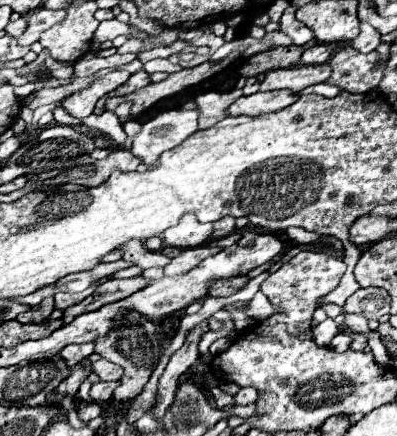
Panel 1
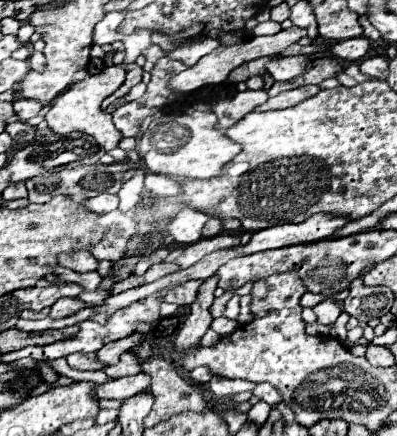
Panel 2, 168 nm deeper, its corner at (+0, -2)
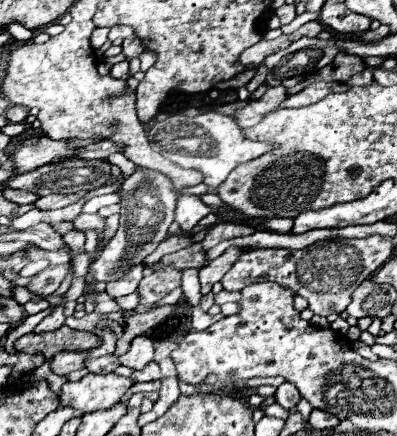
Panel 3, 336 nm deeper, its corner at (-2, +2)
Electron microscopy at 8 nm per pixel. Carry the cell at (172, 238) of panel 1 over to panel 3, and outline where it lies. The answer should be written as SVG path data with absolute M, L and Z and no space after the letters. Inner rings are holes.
M180 194L178 196L176 222L180 224L182 232L190 232L210 212L212 212L212 208L206 206L200 200L200 196L194 196L194 194Z

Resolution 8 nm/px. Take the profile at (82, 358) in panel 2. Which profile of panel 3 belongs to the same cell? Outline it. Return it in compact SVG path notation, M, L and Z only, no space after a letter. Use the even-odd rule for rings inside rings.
M102 356L102 358L88 358L86 368L92 374L110 374L120 366L120 360L116 356Z

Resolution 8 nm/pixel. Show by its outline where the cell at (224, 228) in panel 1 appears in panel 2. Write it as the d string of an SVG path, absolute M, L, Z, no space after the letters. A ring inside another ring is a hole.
M210 218L202 230L202 236L212 238L212 236L218 236L220 232L222 232L222 222L218 218Z

